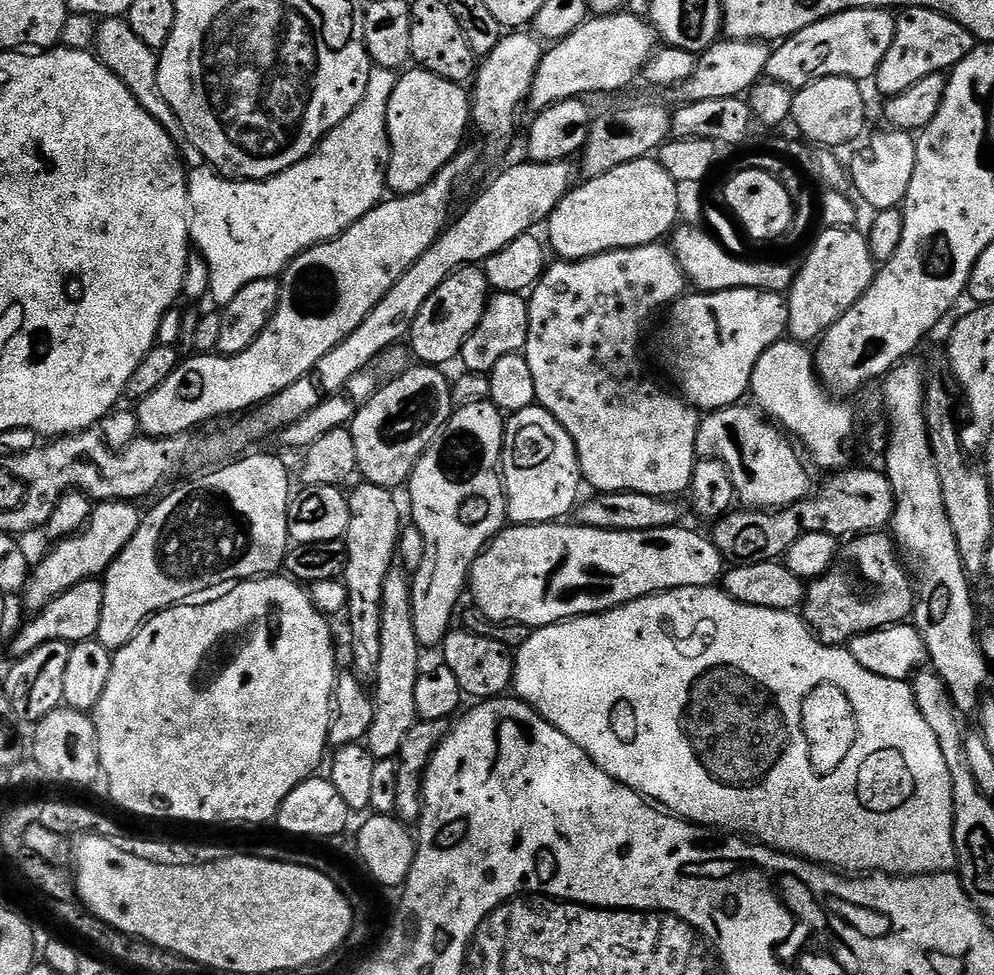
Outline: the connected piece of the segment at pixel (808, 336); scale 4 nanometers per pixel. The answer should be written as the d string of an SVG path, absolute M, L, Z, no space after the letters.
M825 227L823 231L824 233L817 238L816 245L809 250L804 265L798 268L798 271L793 275L792 286L786 293L787 335L805 346L819 341L824 332L830 330L830 326L834 326L834 322L838 322L838 318L842 318L842 314L846 314L846 310L850 310L850 306L854 306L854 302L858 302L858 298L862 298L862 294L866 294L866 290L872 285L872 279L875 278L878 271L877 261L872 259L868 237L863 231L856 232L855 227Z

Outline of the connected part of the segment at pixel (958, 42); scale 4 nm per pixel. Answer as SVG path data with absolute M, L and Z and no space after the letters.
M906 8L896 16L896 33L894 42L890 42L890 50L886 50L886 58L882 58L882 66L878 66L874 77L874 85L884 98L891 98L910 90L922 78L930 78L930 74L939 72L947 73L955 68L958 62L962 62L964 56L969 56L978 41L966 26L962 26L954 18L950 18L944 12L935 12L929 8Z

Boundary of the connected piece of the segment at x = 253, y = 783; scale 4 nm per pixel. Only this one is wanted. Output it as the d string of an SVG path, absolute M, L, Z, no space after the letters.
M280 574L241 580L220 595L224 594L209 604L185 602L157 612L136 631L136 637L126 647L115 649L110 682L106 682L106 690L94 710L100 771L103 779L108 779L113 802L136 816L149 816L152 820L189 820L192 824L264 824L279 812L286 794L309 779L323 760L325 763L338 679L336 644L332 641L329 617L316 609L311 595L297 581Z

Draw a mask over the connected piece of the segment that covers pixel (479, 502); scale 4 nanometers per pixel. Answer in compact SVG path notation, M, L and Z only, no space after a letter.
M491 399L456 408L448 420L448 440L433 440L406 481L412 503L411 523L426 538L426 554L410 576L414 630L421 649L443 645L453 627L452 611L466 596L472 564L509 523L508 498L497 471L504 455L505 423Z

